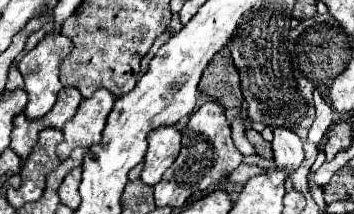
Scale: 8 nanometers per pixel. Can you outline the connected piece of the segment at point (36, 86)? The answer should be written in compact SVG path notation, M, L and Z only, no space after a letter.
M54 35L54 37L46 37L42 39L32 51L28 51L22 61L18 63L18 69L24 77L24 87L28 91L28 105L24 109L24 115L28 119L38 119L38 117L44 117L56 103L56 95L58 91L64 87L58 79L58 63L62 59L62 55L68 55L70 53L70 39L66 39L64 35Z

